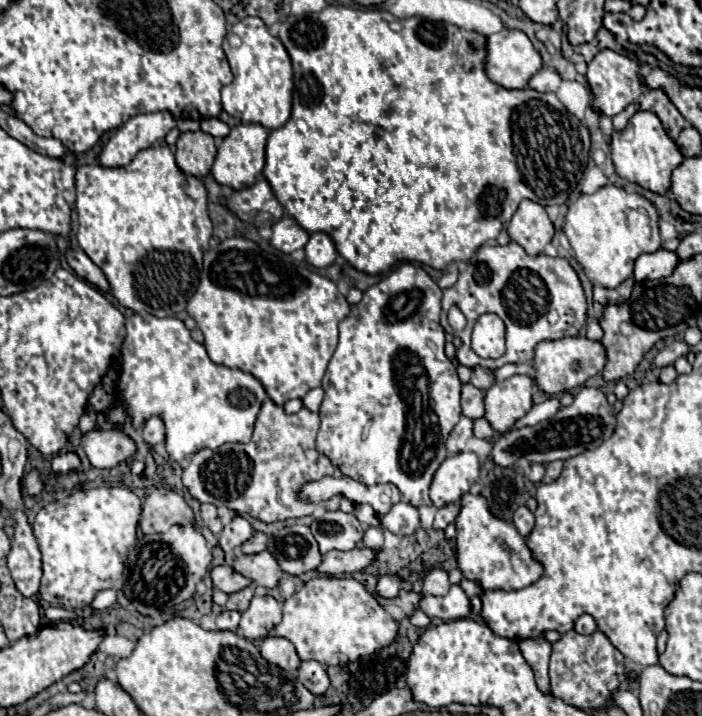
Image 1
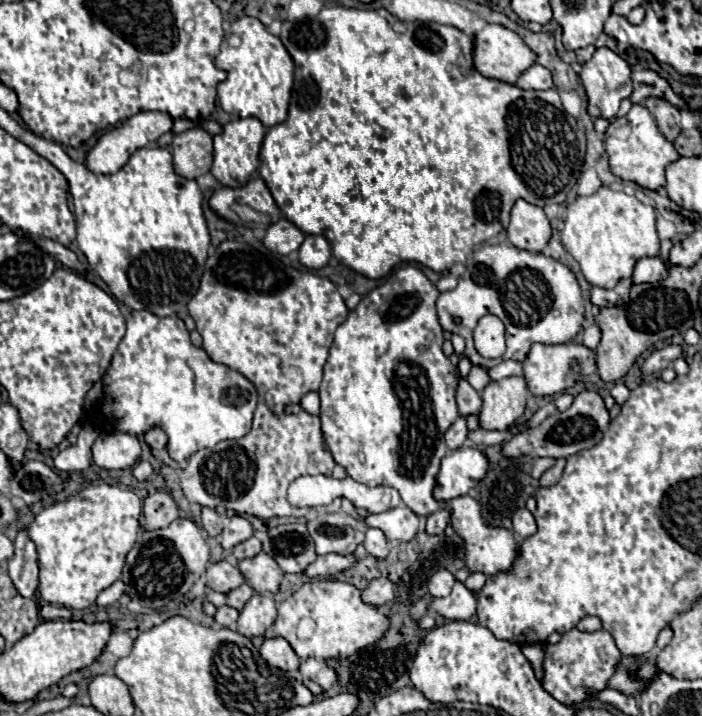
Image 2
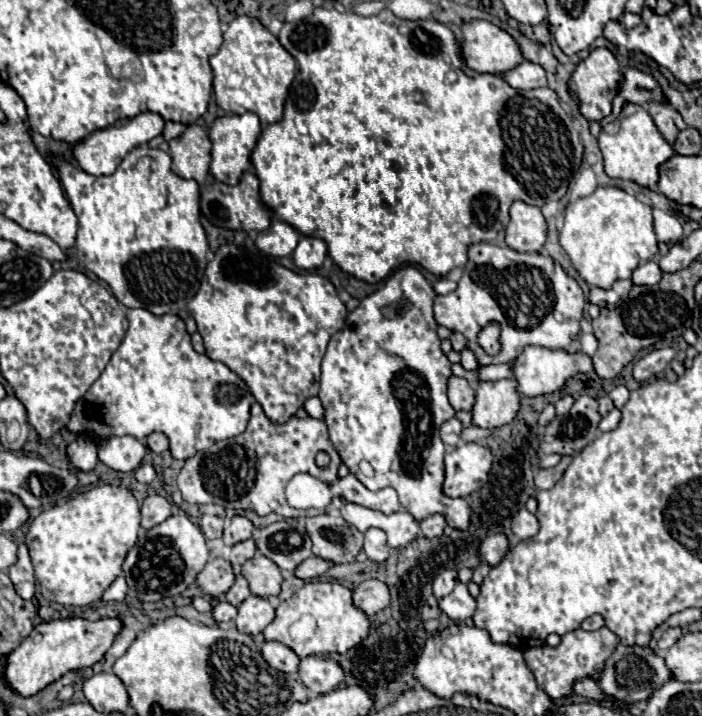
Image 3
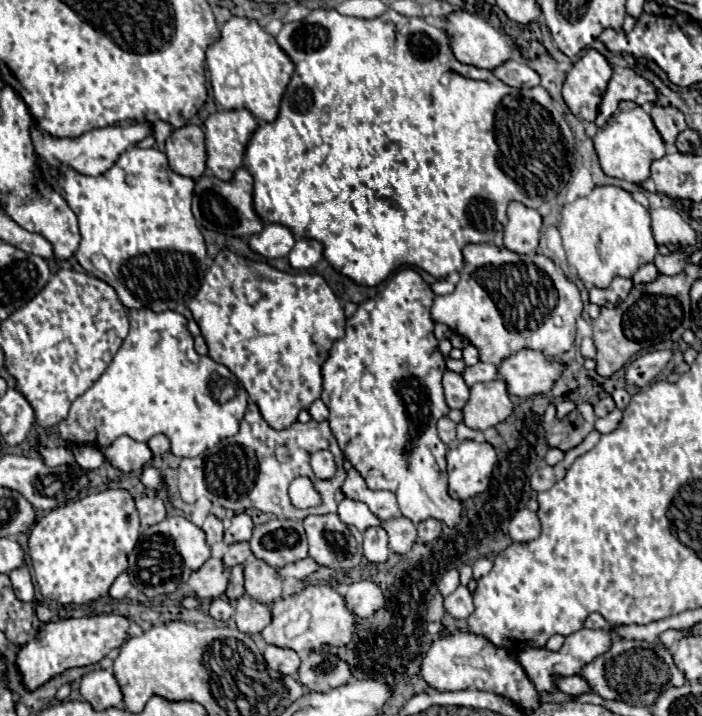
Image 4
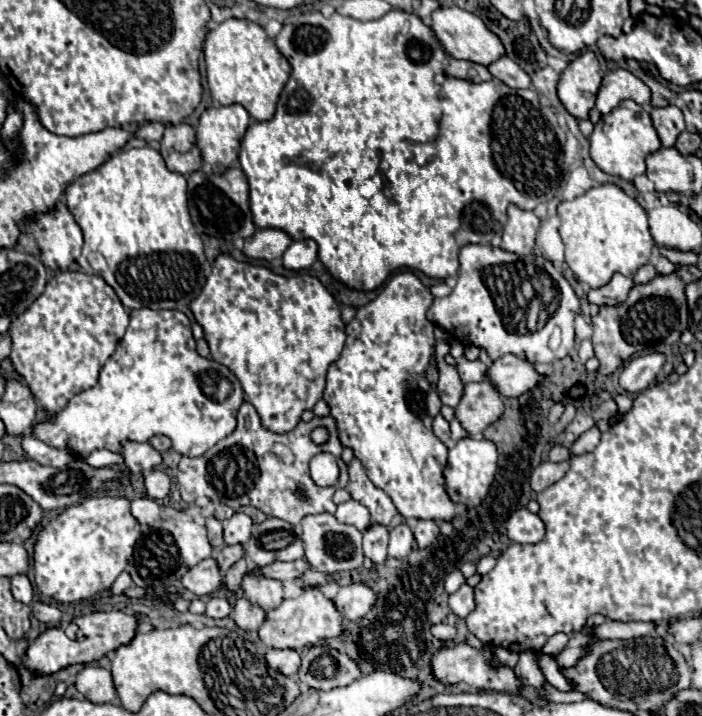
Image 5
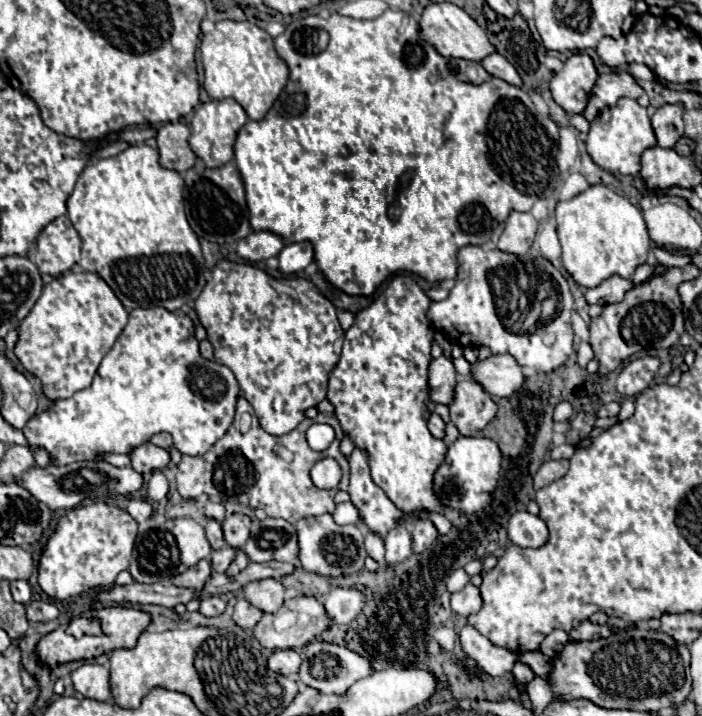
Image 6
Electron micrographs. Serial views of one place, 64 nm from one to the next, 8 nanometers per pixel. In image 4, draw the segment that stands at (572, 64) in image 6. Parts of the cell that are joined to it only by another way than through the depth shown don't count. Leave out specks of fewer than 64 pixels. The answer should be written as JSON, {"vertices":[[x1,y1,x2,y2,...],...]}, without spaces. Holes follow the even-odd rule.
{"vertices":[[588,50,572,66,566,76,562,96,574,116,590,122,596,120,612,74,610,62,598,50]]}

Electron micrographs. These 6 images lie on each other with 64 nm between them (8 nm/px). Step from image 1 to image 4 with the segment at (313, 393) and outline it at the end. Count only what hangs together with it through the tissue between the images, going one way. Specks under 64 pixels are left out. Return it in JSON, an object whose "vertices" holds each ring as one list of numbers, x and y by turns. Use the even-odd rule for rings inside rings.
{"vertices":[[314,400,314,402,310,404,308,412,310,412,310,416,312,416,314,420,318,420,318,422,322,422,322,420,328,418,328,408,324,406,322,400]]}

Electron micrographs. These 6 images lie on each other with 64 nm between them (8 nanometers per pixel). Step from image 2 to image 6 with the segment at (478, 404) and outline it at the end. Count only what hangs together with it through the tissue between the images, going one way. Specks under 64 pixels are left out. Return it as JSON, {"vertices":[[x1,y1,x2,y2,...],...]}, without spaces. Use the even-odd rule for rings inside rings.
{"vertices":[[440,356,440,358,432,360,430,380,428,380,432,400,438,402,438,404,452,404,456,378,458,378,458,374,454,370,454,364,446,356]]}

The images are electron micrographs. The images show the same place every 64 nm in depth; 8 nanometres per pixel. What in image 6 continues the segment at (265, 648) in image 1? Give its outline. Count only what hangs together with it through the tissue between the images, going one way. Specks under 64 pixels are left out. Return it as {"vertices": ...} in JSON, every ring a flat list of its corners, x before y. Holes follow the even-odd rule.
{"vertices":[[274,650,268,658,268,668,272,672,278,672,278,674,284,674,284,676,290,676,290,674,296,674,298,668,300,668,300,654,296,650]]}

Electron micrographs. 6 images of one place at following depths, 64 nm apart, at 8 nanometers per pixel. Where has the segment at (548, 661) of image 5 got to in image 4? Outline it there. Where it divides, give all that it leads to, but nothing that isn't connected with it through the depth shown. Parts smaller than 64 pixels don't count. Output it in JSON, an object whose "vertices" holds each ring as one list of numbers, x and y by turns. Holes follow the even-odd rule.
{"vertices":[[568,676,568,680,560,680,560,690,572,696,580,696,592,692,592,686,582,676]]}

